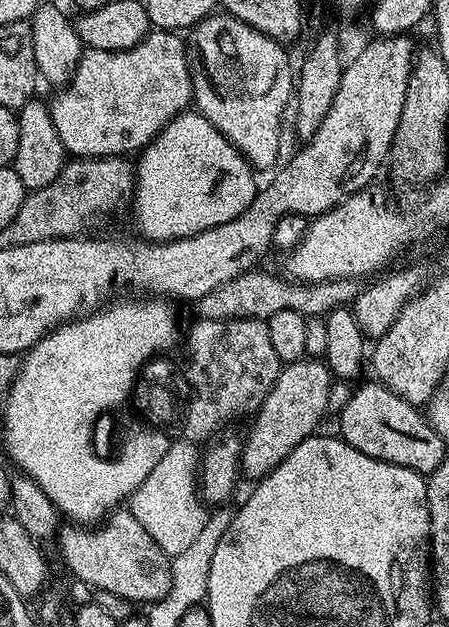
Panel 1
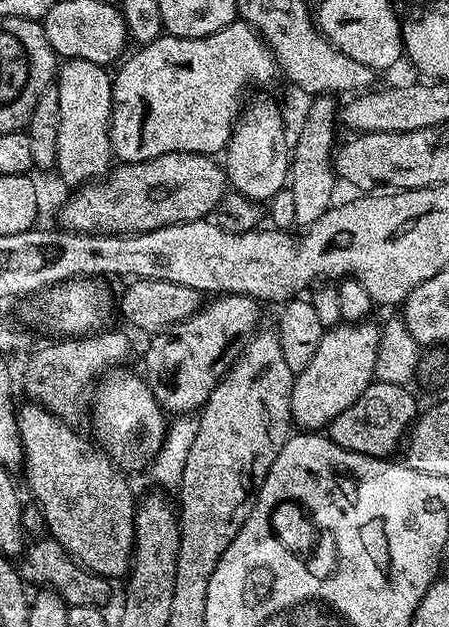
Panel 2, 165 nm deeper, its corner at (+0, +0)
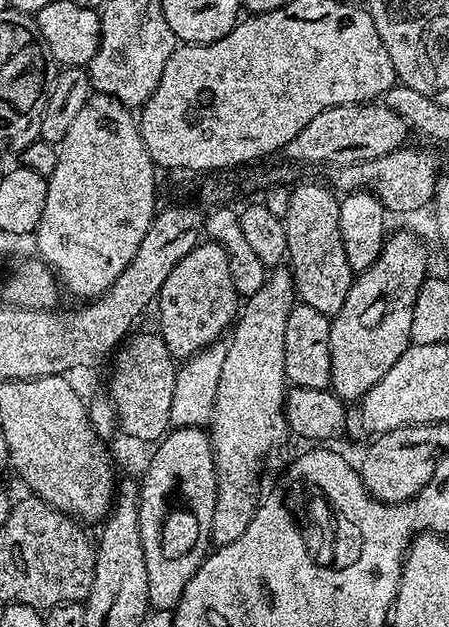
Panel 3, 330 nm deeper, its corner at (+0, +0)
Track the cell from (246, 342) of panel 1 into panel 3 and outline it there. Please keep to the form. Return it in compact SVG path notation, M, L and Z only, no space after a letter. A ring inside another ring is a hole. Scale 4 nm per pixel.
M215 242L197 244L178 266L174 266L174 270L170 270L170 278L162 282L158 308L159 304L158 335L176 362L183 362L195 352L217 343L223 337L220 335L233 327L238 316L238 295L231 281L227 250Z

